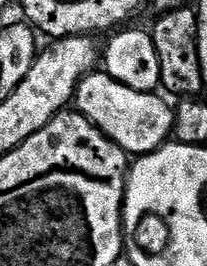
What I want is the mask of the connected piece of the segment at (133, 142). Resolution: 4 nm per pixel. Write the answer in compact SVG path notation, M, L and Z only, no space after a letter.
M92 72L80 80L73 106L126 154L142 156L166 146L174 135L175 112L172 103L166 100L162 93L137 92L137 88L125 88L125 84L113 80L105 72Z

